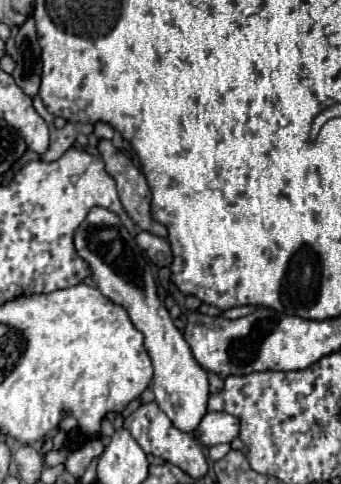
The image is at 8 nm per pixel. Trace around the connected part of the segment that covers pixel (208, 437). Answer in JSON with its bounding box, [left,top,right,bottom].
[194,412,240,448]

